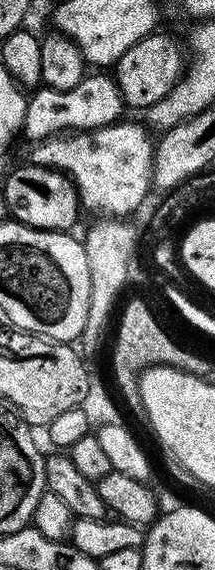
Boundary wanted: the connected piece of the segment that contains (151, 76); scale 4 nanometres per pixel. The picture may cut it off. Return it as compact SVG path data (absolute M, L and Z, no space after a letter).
M156 32L146 34L121 60L117 60L113 67L113 77L117 88L123 97L124 107L135 110L150 111L158 107L159 101L174 90L180 78L185 73L185 50L179 47L179 42L175 38L170 38L167 34Z

